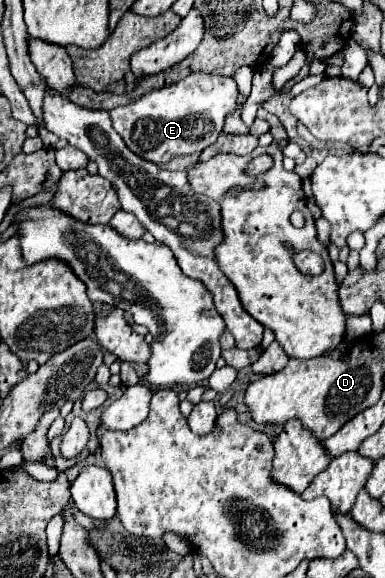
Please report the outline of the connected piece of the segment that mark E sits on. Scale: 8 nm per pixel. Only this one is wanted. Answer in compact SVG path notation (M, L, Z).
M193 73L179 83L145 93L129 105L115 107L111 121L125 145L145 161L165 165L173 157L193 155L213 145L223 131L225 117L237 109L237 83L231 77Z

